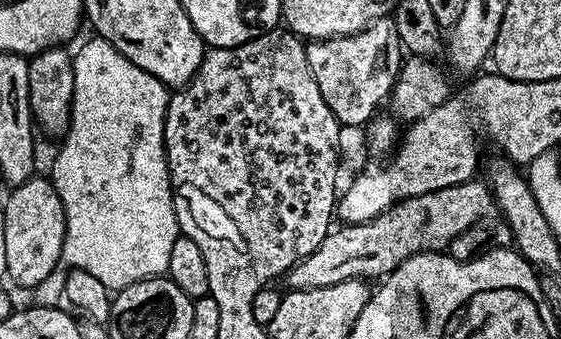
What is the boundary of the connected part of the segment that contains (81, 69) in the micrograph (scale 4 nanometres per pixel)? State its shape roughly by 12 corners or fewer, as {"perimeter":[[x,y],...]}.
{"perimeter":[[104,38],[74,51],[49,177],[64,263],[112,292],[181,236],[168,87]]}

